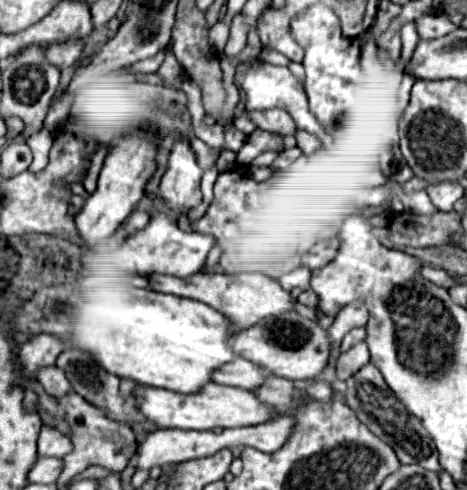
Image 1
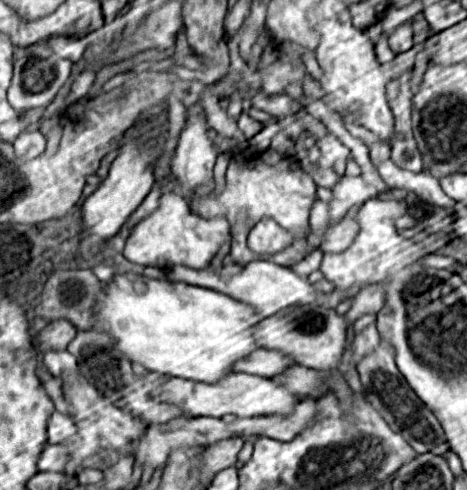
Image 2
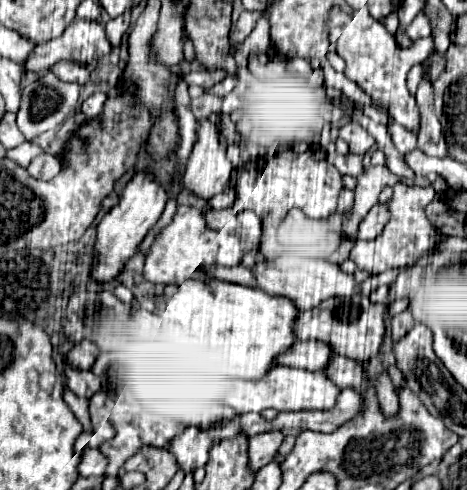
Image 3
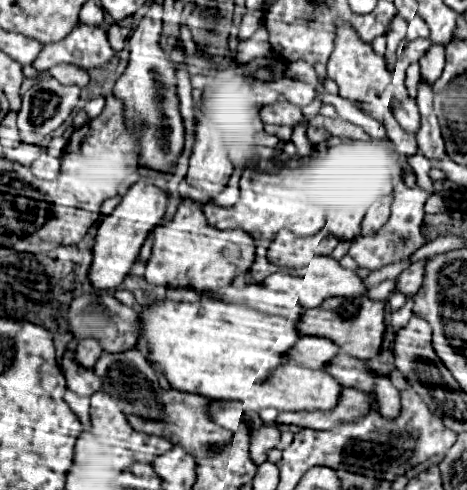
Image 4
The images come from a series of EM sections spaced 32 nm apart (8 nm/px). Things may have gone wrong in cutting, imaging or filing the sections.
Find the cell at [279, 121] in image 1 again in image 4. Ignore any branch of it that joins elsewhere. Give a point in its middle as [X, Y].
[281, 114]

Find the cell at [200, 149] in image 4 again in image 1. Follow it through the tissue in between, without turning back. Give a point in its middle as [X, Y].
[180, 188]

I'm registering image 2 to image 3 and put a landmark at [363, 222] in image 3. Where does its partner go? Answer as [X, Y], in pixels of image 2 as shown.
[334, 233]

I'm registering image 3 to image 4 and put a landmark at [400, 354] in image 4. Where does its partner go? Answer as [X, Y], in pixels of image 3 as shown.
[402, 356]

